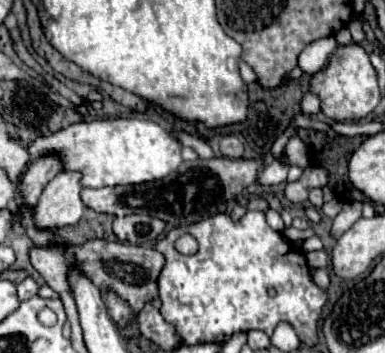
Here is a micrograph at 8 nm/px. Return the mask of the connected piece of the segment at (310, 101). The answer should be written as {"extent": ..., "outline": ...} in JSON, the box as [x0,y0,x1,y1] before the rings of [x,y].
{"extent":[300,93,320,115],"outline":[[[306,93],[306,95],[302,97],[302,101],[300,101],[300,107],[302,107],[302,113],[304,113],[304,115],[314,115],[314,113],[318,113],[318,111],[320,111],[318,97]]]}

